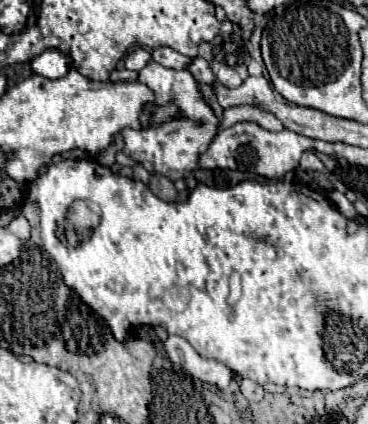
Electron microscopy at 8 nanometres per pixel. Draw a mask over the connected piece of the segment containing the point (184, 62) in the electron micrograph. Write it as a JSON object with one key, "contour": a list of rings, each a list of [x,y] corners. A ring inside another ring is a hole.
{"contour":[[[156,48],[156,50],[152,50],[150,56],[154,62],[158,62],[166,68],[172,68],[172,70],[184,70],[184,68],[188,68],[188,62],[190,62],[188,56],[182,56],[180,52],[170,50],[170,48]]]}

